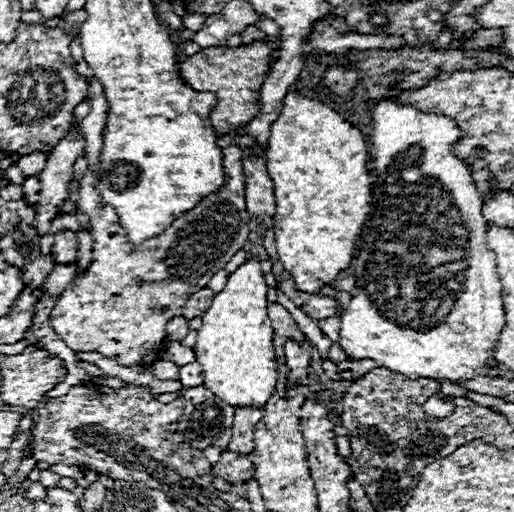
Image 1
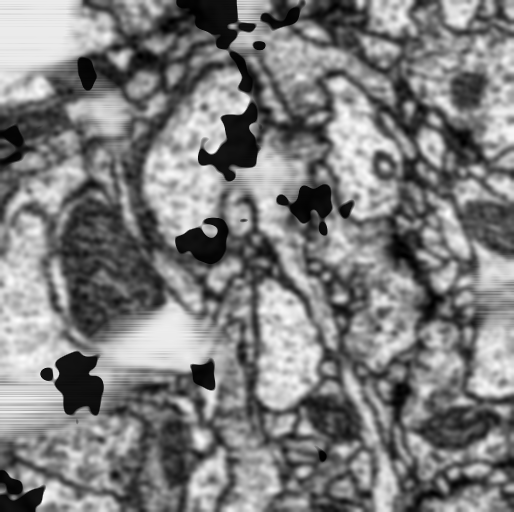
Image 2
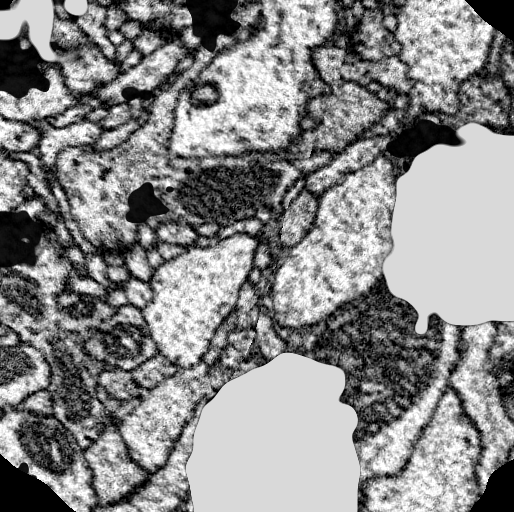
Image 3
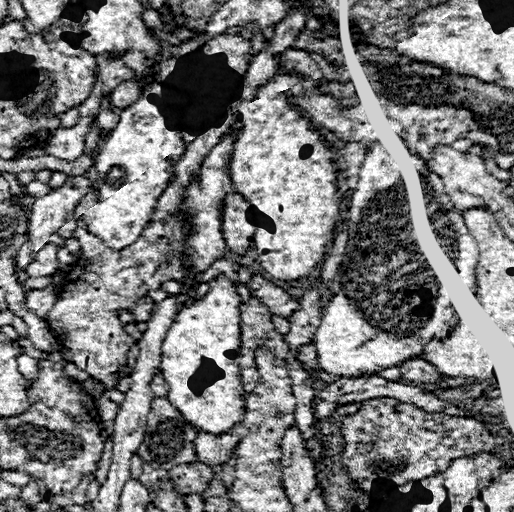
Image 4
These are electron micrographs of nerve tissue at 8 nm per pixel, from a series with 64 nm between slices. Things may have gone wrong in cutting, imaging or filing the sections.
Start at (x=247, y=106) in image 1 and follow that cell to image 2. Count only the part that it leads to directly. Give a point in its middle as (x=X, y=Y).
(x=298, y=64)

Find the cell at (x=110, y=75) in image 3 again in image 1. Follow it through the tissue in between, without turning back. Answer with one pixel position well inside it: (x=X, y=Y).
(x=14, y=229)

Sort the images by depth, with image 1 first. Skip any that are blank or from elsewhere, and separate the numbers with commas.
1, 3, 4, 2

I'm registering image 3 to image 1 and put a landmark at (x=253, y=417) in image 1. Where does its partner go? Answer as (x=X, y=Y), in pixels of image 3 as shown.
(x=172, y=366)

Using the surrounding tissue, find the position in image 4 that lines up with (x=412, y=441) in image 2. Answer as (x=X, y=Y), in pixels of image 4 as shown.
(x=84, y=456)

